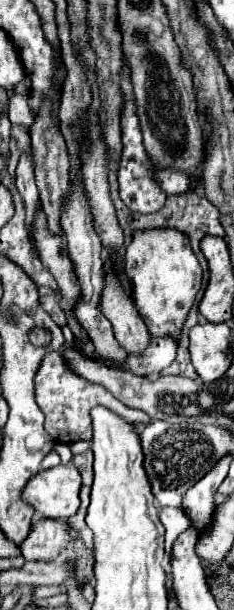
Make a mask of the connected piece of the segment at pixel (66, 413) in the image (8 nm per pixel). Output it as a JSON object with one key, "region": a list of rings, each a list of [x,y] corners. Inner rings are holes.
{"region":[[[47,351],[41,367],[35,375],[35,399],[39,409],[45,413],[45,431],[61,443],[75,443],[75,441],[91,441],[91,417],[89,411],[95,405],[107,405],[117,415],[125,417],[131,423],[151,423],[151,419],[137,409],[125,407],[119,399],[115,399],[105,387],[99,383],[89,383],[87,379],[81,379],[81,375],[69,371],[63,353],[59,351]]]}

